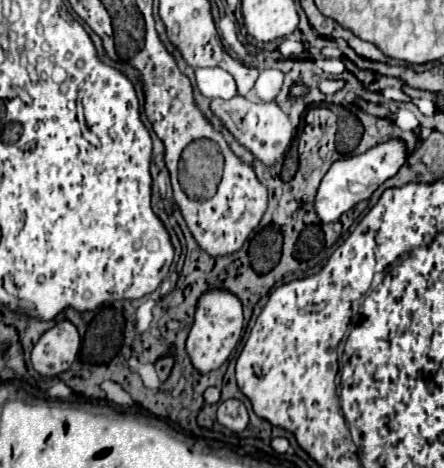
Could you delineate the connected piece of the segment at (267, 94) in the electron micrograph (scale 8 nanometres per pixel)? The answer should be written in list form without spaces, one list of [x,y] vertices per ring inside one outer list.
[[[266,69],[262,71],[256,80],[256,96],[264,102],[274,100],[274,96],[278,94],[280,86],[283,85],[284,76],[282,72],[276,69]]]

